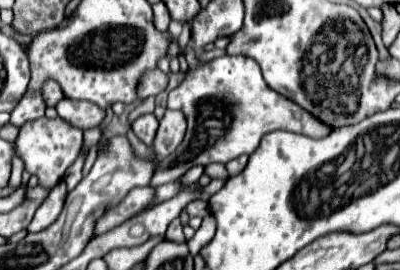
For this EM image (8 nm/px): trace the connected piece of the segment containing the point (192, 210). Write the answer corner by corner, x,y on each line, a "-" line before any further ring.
195,199
195,201
191,201
189,205
185,205
183,211
185,211
189,217
195,217
195,215
205,217
205,215
209,215
209,207
207,207
207,203
201,201
201,199

